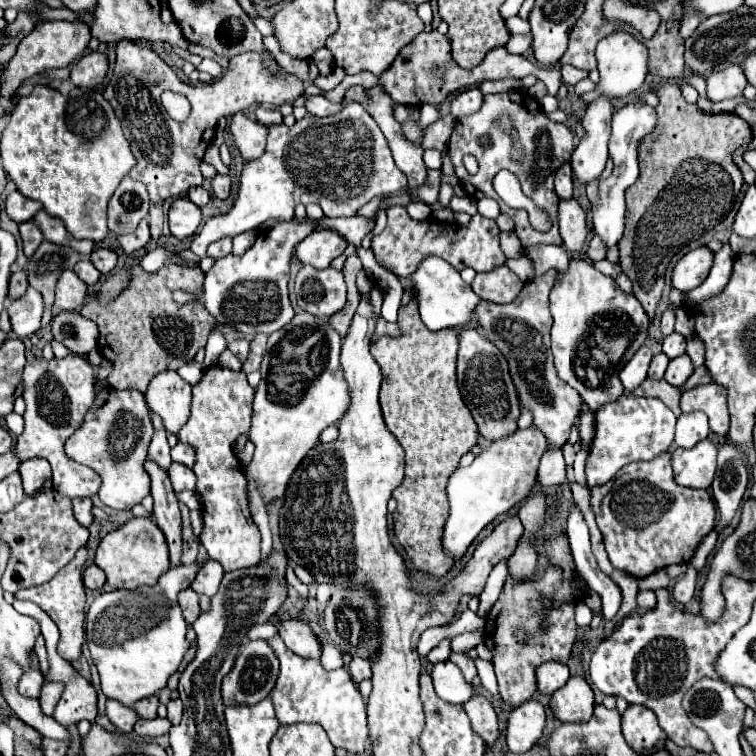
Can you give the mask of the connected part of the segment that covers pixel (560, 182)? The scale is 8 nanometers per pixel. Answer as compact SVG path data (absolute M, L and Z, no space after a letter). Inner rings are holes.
M563 164L555 174L555 192L561 200L569 200L573 194L573 178L571 178L571 166Z

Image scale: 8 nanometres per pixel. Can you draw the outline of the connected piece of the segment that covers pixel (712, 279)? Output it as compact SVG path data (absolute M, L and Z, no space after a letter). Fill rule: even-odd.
M725 242L721 246L721 250L715 252L715 260L713 260L713 268L709 272L709 276L705 278L705 282L701 286L697 286L695 290L687 292L691 302L701 302L705 298L711 298L715 294L719 294L727 282L727 278L731 276L731 266L733 266L733 250L729 246L729 242Z

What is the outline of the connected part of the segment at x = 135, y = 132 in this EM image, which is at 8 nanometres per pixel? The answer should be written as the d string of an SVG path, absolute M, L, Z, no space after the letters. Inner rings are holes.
M131 40L117 42L117 62L113 78L103 96L119 116L125 138L131 144L133 156L137 158L137 164L133 166L129 176L147 186L153 204L163 204L165 198L185 194L191 186L203 184L199 166L203 162L205 150L211 146L203 144L203 138L205 134L215 132L219 118L231 118L235 112L247 110L257 104L293 104L305 94L305 82L289 74L283 66L279 66L279 70L271 70L267 62L263 62L263 56L259 56L257 52L243 52L237 58L231 58L229 64L235 66L229 66L219 76L219 90L213 90L213 86L209 84L191 86L179 80L179 76L151 48L137 46ZM161 90L173 90L187 96L187 100L191 102L191 114L185 122L171 120L165 108L153 100L153 92L157 98Z

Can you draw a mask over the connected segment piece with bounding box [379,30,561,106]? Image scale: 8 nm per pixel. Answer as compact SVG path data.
M431 30L431 32L417 34L401 50L401 54L395 58L393 66L379 78L379 82L383 84L383 88L387 88L387 92L391 94L395 104L423 106L427 102L441 104L441 102L449 100L449 96L459 92L461 88L481 84L483 80L499 80L499 78L507 78L507 76L525 78L527 74L535 74L539 80L545 82L547 92L551 96L557 96L557 90L561 86L561 64L547 68L547 66L529 62L525 56L507 54L505 48L495 48L489 52L489 66L475 66L471 70L465 70L453 60L453 56L449 52L449 38L445 34L439 34L437 30Z

